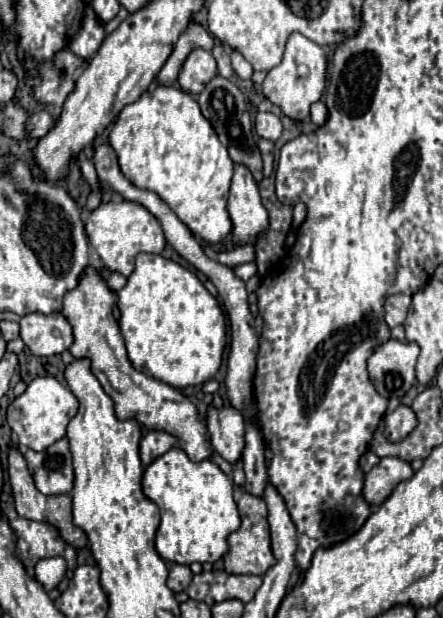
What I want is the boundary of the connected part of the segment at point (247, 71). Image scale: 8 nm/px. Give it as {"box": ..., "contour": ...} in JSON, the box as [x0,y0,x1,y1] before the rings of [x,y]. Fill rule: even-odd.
{"box":[231,52,253,80],"contour":[[[233,52],[233,54],[231,54],[231,62],[233,62],[235,74],[237,74],[241,80],[251,80],[253,68],[251,68],[251,64],[249,64],[239,52]]]}

